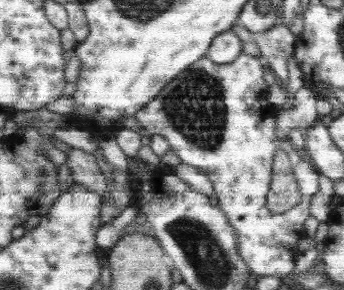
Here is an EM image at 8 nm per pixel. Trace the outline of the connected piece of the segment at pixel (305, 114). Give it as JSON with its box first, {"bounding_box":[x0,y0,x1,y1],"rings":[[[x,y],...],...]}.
{"bounding_box":[277,87,321,134],"rings":[[[309,87],[299,89],[293,99],[293,107],[281,110],[281,114],[277,115],[277,129],[285,133],[298,129],[305,134],[309,126],[321,118],[316,111],[316,101],[316,95],[311,93]]]}

